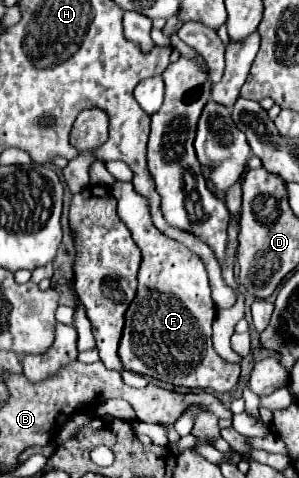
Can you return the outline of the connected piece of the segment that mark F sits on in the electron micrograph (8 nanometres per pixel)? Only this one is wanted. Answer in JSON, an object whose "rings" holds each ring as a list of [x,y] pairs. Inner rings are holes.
{"rings":[[[115,182],[111,188],[113,196],[117,198],[117,212],[121,220],[129,226],[135,244],[141,250],[141,264],[139,264],[139,276],[137,276],[137,294],[133,302],[129,304],[125,312],[125,328],[119,344],[119,358],[121,364],[127,370],[133,370],[137,374],[153,376],[161,382],[169,382],[175,386],[187,386],[187,388],[203,388],[203,390],[215,390],[215,392],[229,392],[239,378],[239,364],[225,362],[213,348],[211,342],[211,324],[215,320],[215,304],[211,300],[209,290],[209,278],[205,264],[199,256],[189,252],[183,244],[163,236],[151,222],[149,216],[149,202],[141,194],[133,190],[131,182]]]}

